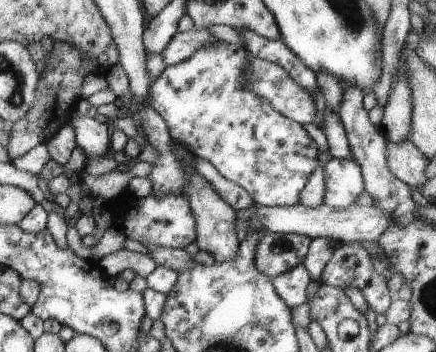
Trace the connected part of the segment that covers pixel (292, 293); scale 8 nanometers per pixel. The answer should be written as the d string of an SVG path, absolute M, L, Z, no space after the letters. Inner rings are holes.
M303 263L286 273L272 279L277 294L285 301L289 308L299 306L308 301L308 285L311 282L308 270Z

